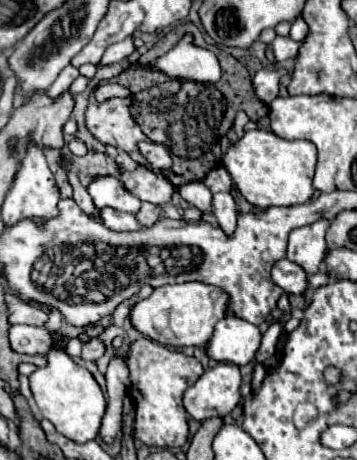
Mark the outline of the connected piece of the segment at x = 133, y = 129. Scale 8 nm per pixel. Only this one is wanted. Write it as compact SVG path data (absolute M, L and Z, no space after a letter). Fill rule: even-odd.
M91 96L85 112L85 122L99 142L121 148L135 162L143 164L139 142L147 140L147 136L133 120L129 102L129 98L109 98L105 102L97 102L95 96Z

